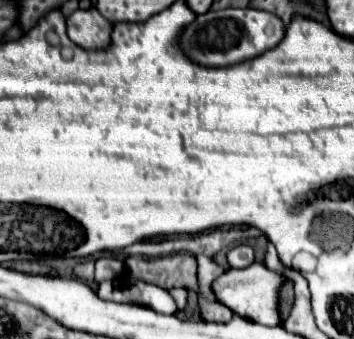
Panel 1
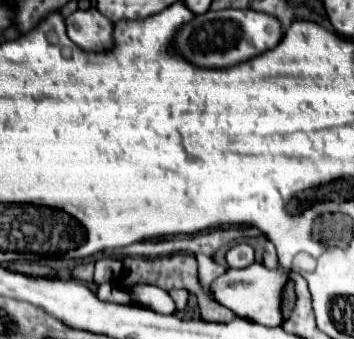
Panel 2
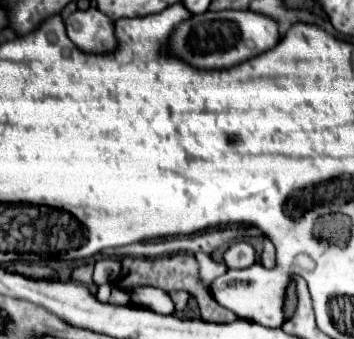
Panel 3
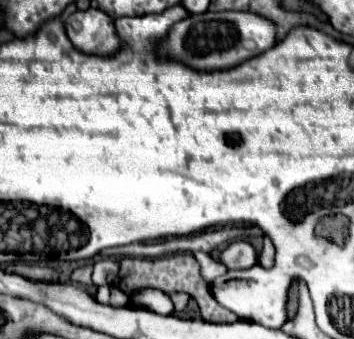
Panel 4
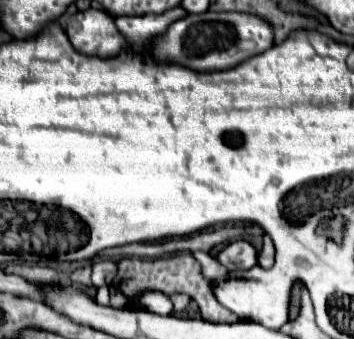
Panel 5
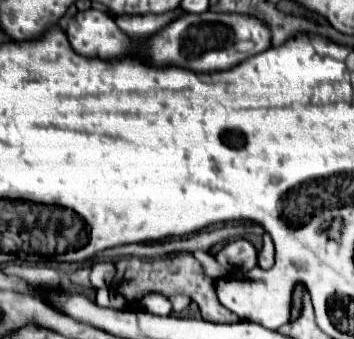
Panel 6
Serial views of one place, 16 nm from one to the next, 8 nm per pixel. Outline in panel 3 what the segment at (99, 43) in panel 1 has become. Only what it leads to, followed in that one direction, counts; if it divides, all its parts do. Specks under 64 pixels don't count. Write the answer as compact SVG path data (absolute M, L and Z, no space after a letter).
M88 8L84 12L76 10L70 14L66 20L66 32L78 50L92 54L110 54L118 44L114 22L98 8Z

